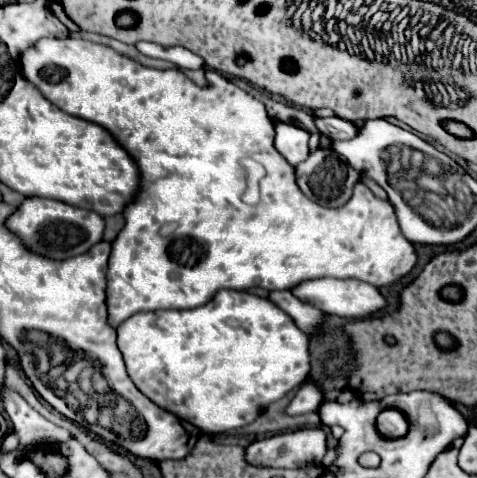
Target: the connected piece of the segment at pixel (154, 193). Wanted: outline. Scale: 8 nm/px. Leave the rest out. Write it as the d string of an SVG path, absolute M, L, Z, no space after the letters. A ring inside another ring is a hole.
M40 38L34 46L30 46L20 56L20 64L22 64L22 76L28 82L32 82L48 102L52 102L54 106L58 106L66 114L90 120L94 124L100 124L108 132L112 132L112 136L116 136L120 146L126 148L126 152L136 160L136 164L140 168L140 174L142 174L140 196L136 196L136 204L130 204L128 212L124 212L126 226L122 228L122 232L112 242L112 254L108 260L110 264L108 264L108 286L106 286L108 300L106 302L108 302L108 314L110 314L112 326L118 326L128 316L132 316L140 310L202 306L208 300L212 300L214 292L218 292L222 288L248 290L252 286L260 286L266 290L292 290L294 286L298 286L306 280L314 280L314 278L356 278L356 280L374 284L376 288L382 288L382 286L390 286L390 284L398 282L400 278L410 274L414 270L414 266L418 264L418 256L416 256L414 246L400 232L392 202L388 198L378 198L368 186L356 184L352 198L340 208L324 208L320 204L314 204L310 198L306 198L294 180L292 164L288 164L288 160L274 148L274 122L266 120L266 118L262 120L262 114L266 114L264 104L260 100L252 98L250 94L246 94L236 84L232 84L220 72L208 70L206 78L208 78L210 86L200 88L184 72L180 72L176 68L168 68L168 70L146 68L146 66L142 66L142 64L138 64L126 56L116 54L112 48L92 44L86 40L74 40L74 38L62 38L62 40L60 38ZM242 158L254 158L256 162L260 162L266 168L266 176L262 180L262 196L260 196L258 206L250 206L250 204L242 202L242 194L246 192L246 172L240 164Z

